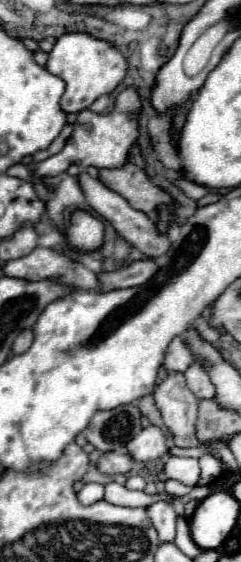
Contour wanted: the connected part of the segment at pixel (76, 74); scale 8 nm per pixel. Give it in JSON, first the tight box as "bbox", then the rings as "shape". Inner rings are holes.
{"bbox":[48,33,126,113],"shape":[[[66,33],[62,35],[52,51],[48,53],[48,71],[66,83],[60,107],[64,113],[78,113],[88,109],[100,95],[108,95],[126,75],[126,61],[122,53],[100,39],[94,39],[86,33]]]}

